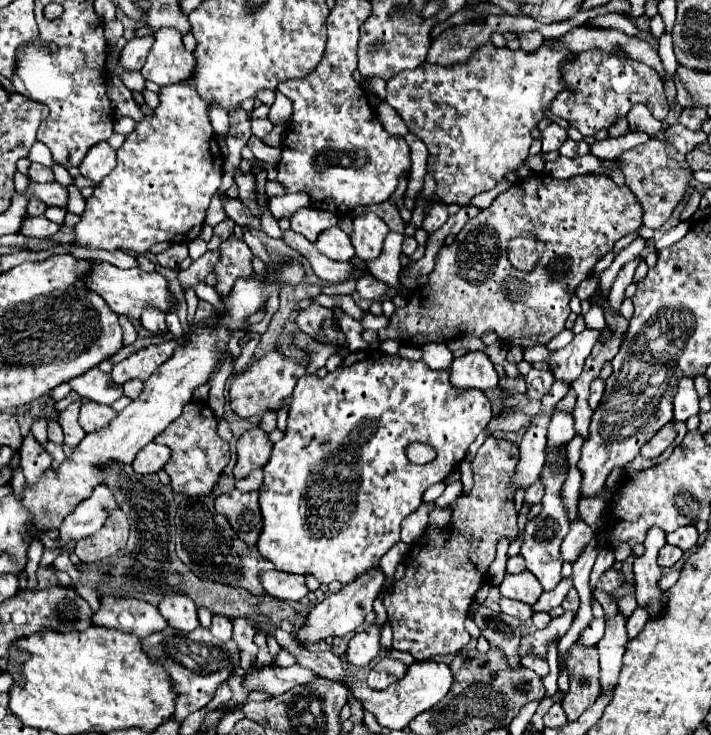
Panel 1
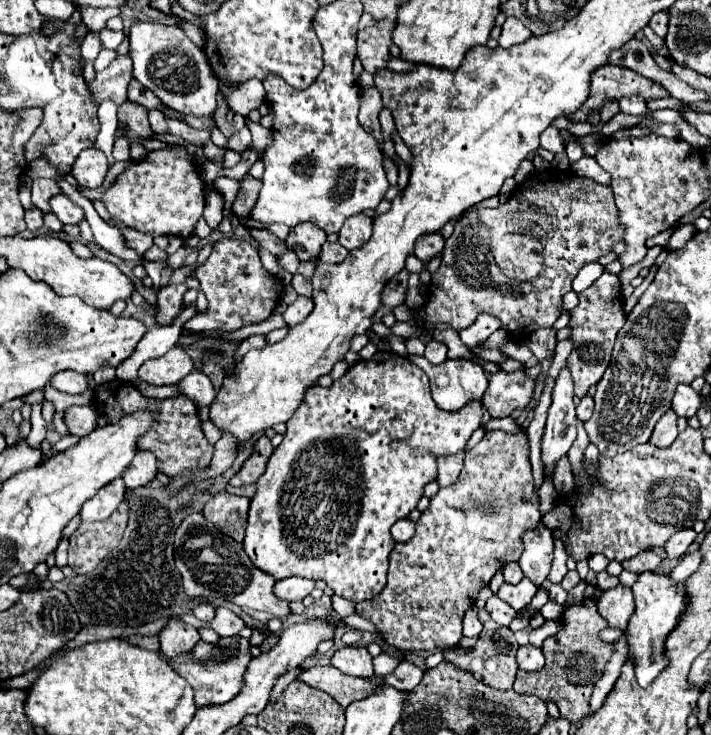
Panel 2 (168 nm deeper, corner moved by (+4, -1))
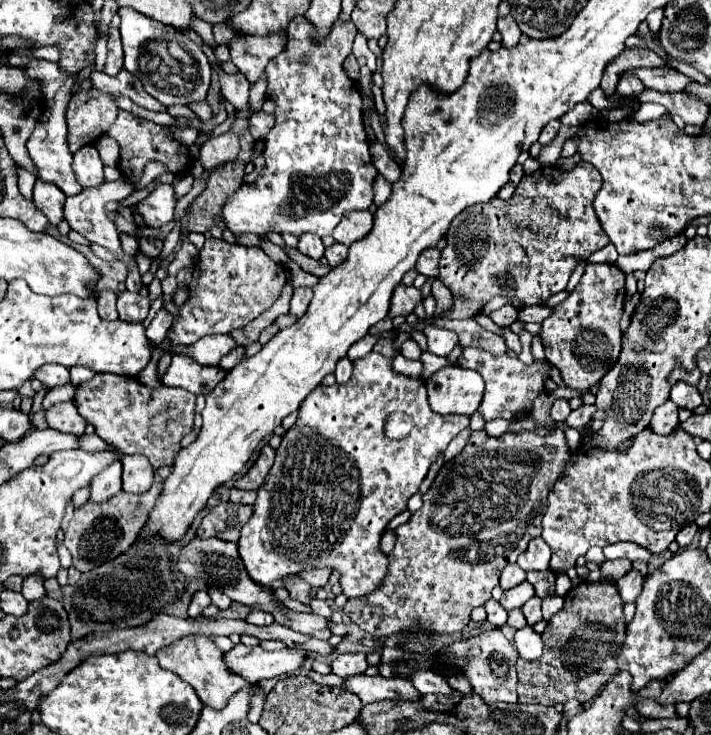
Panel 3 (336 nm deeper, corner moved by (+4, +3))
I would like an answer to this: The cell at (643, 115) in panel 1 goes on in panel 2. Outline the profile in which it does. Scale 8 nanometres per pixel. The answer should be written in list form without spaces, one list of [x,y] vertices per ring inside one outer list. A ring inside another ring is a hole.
[[[625,96],[619,100],[619,108],[621,112],[627,112],[627,114],[645,114],[647,112],[647,106],[645,106],[645,100],[641,100],[641,96]]]

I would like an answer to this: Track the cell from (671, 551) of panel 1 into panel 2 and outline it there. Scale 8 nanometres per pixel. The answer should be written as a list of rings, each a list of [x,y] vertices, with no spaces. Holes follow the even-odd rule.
[[[641,552],[635,558],[623,560],[621,564],[623,564],[625,570],[641,574],[641,572],[653,572],[653,570],[657,570],[657,566],[661,564],[661,558],[655,552]]]

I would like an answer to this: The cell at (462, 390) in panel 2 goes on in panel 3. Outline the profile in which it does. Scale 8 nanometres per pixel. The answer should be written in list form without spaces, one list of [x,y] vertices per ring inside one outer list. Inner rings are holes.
[[[443,366],[427,382],[429,404],[437,414],[473,414],[485,392],[479,372],[463,366]]]

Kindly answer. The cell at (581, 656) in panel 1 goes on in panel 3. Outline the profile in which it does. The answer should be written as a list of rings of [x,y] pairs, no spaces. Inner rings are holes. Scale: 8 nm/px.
[[[581,582],[571,588],[565,594],[565,606],[549,620],[545,632],[541,634],[545,644],[541,660],[517,660],[519,702],[537,702],[545,706],[567,702],[571,698],[581,704],[591,702],[619,672],[615,660],[625,640],[625,626],[623,604],[621,598],[617,598],[617,588],[613,582]]]

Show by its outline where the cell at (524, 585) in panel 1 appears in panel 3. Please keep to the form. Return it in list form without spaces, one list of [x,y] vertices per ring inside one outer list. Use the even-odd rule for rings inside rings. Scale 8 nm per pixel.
[[[521,582],[519,586],[505,590],[499,602],[505,610],[513,610],[513,608],[523,608],[523,604],[533,596],[535,596],[535,588],[529,582]]]

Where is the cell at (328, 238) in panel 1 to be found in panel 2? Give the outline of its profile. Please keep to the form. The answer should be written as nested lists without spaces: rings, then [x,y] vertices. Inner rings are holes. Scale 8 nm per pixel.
[[[325,242],[323,244],[323,250],[321,250],[321,262],[329,262],[329,264],[335,264],[335,262],[343,262],[347,258],[347,250],[339,244],[339,242]]]

